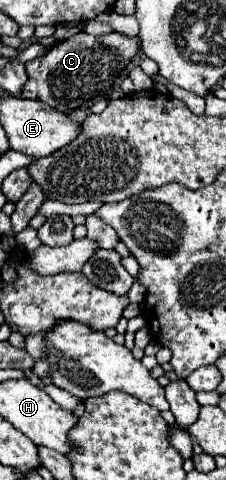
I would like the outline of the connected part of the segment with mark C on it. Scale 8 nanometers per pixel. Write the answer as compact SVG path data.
M79 31L75 37L49 47L47 55L35 57L25 63L29 81L23 87L21 95L27 99L43 101L53 109L69 113L87 101L107 95L117 77L137 53L141 53L139 37L127 37L123 33L89 35L85 31Z

